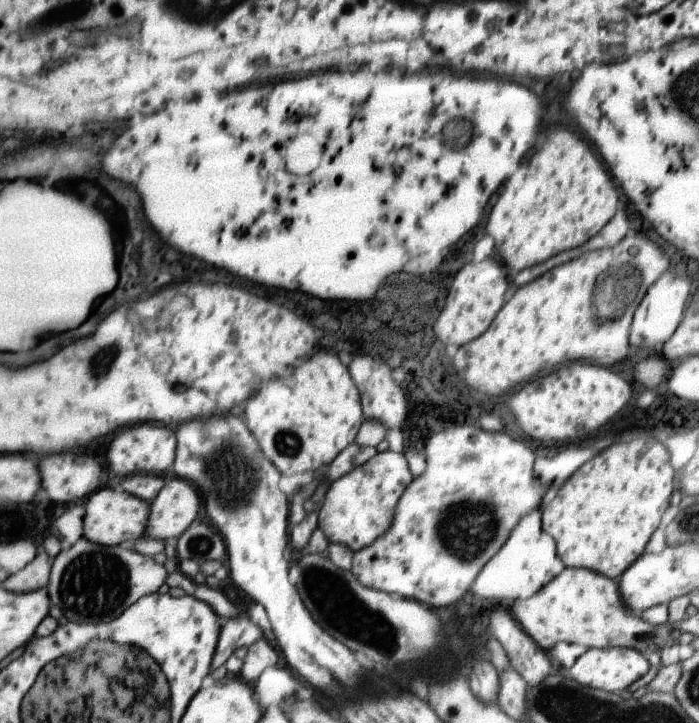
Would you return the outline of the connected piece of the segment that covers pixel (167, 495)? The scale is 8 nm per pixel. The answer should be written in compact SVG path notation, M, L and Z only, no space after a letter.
M188 479L170 480L153 502L149 532L145 538L179 539L197 519L201 508L199 489Z

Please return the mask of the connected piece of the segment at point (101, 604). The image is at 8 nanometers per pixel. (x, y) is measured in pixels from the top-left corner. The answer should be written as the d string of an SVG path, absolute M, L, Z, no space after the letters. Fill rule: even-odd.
M83 537L71 552L61 552L52 564L52 574L48 586L52 604L59 606L69 622L79 624L109 624L119 618L129 607L140 601L140 598L159 592L159 588L167 582L170 572L165 564L158 564L153 558L145 556L135 550L125 550L123 546L105 546L91 542Z

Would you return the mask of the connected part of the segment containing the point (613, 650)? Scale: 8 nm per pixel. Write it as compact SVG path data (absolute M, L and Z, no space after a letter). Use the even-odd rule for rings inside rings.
M609 647L606 649L587 649L566 671L568 671L569 678L587 686L587 688L618 694L620 690L627 688L631 682L641 678L647 672L647 668L649 668L649 664L641 656L641 652L629 647Z

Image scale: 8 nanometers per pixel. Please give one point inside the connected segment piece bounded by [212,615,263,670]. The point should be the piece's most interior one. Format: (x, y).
(240, 632)

